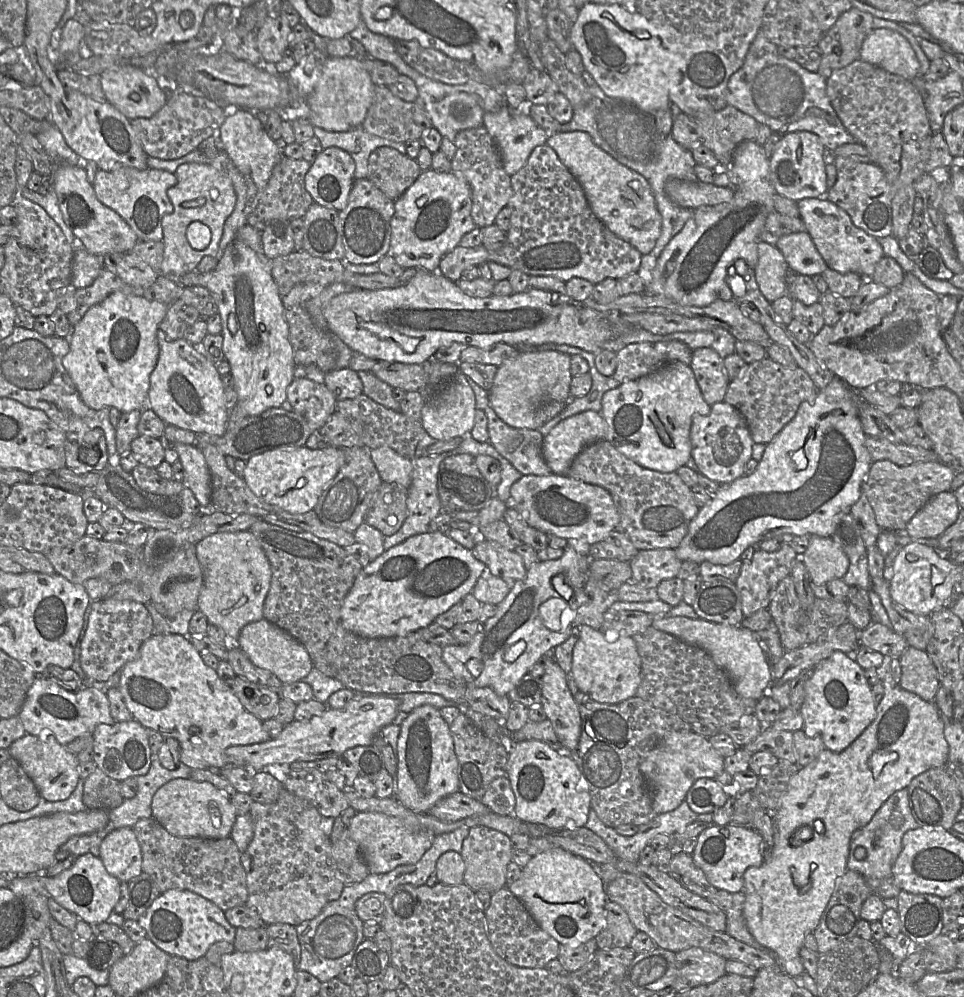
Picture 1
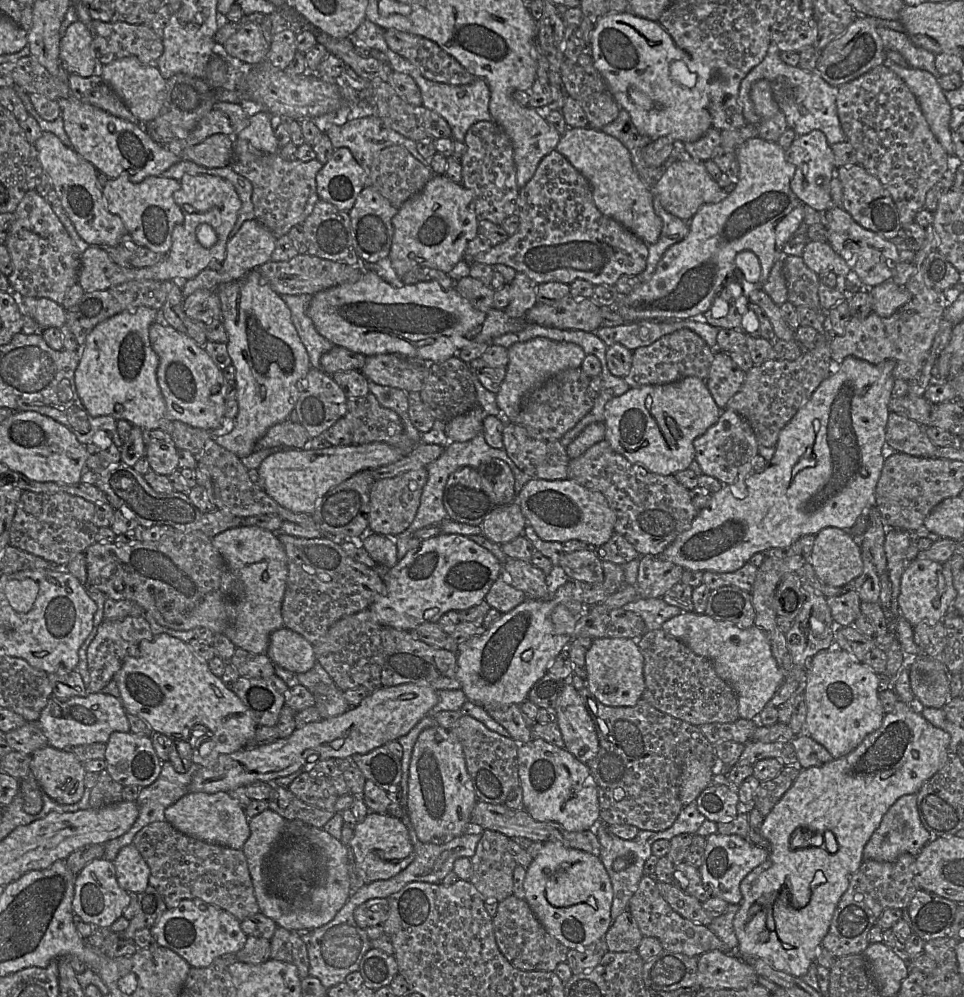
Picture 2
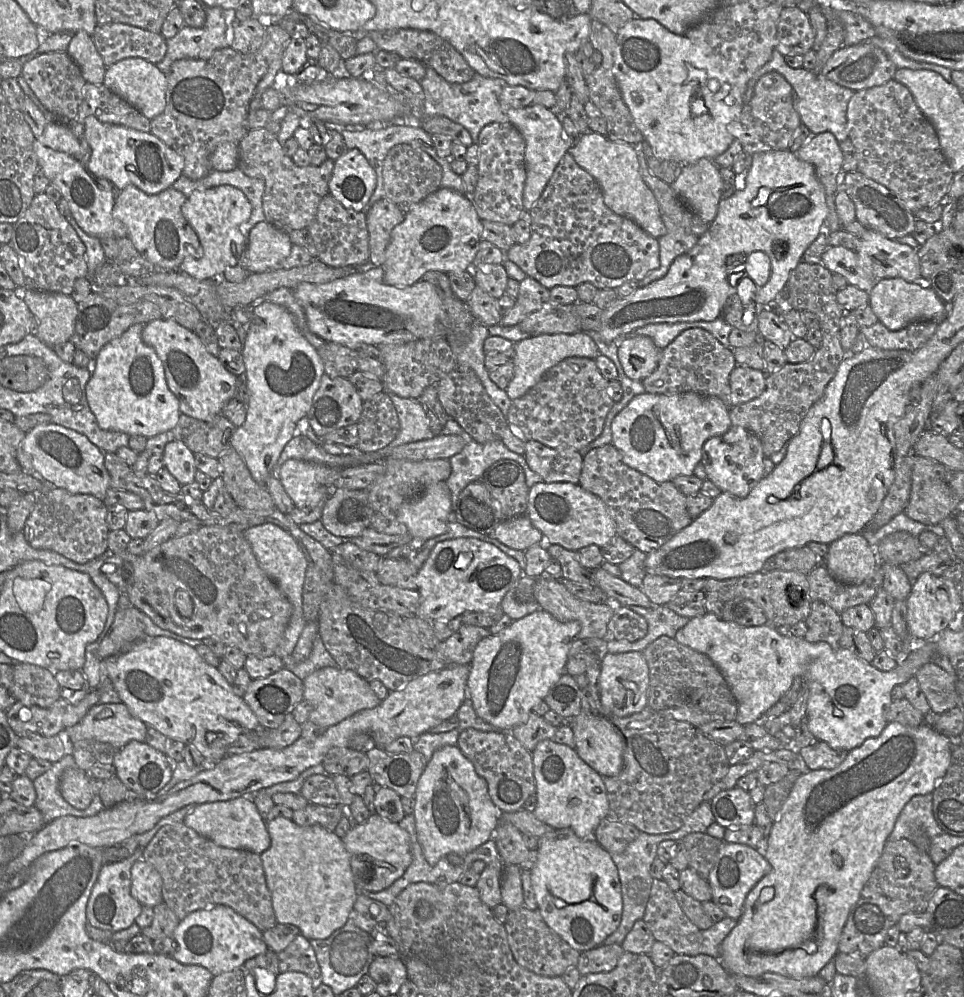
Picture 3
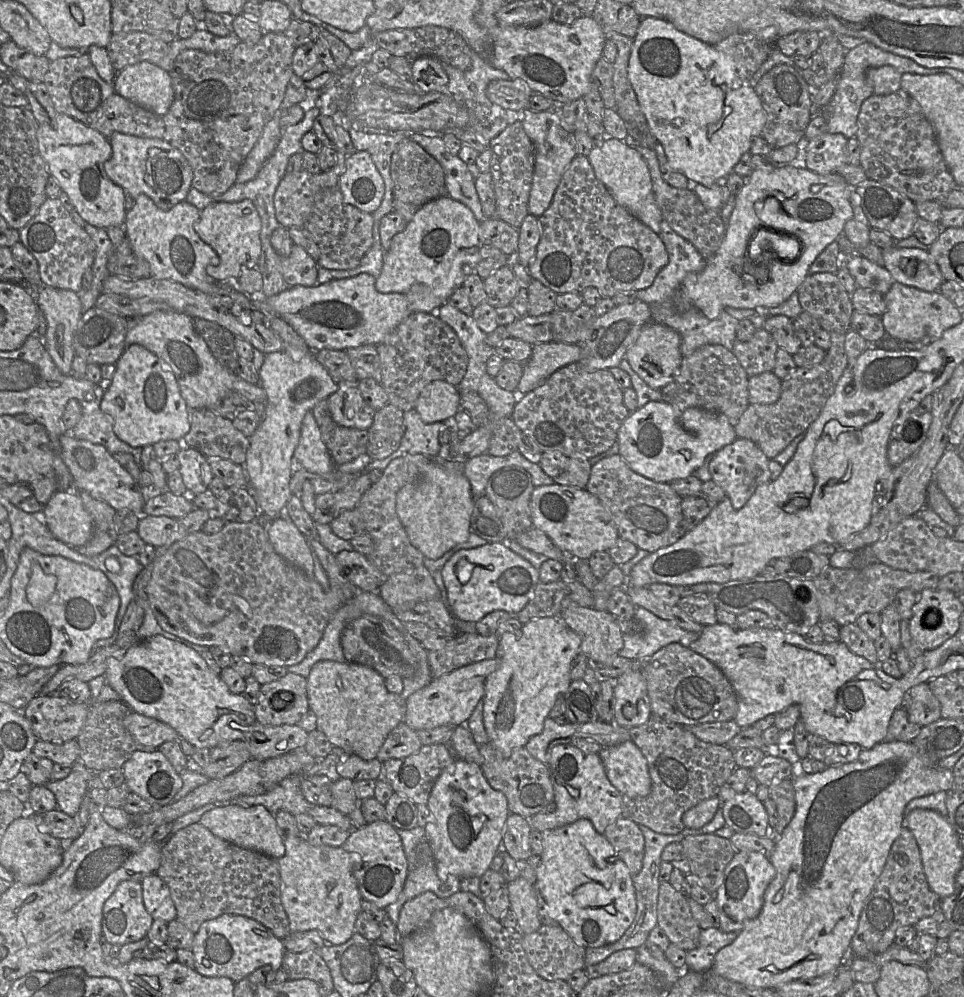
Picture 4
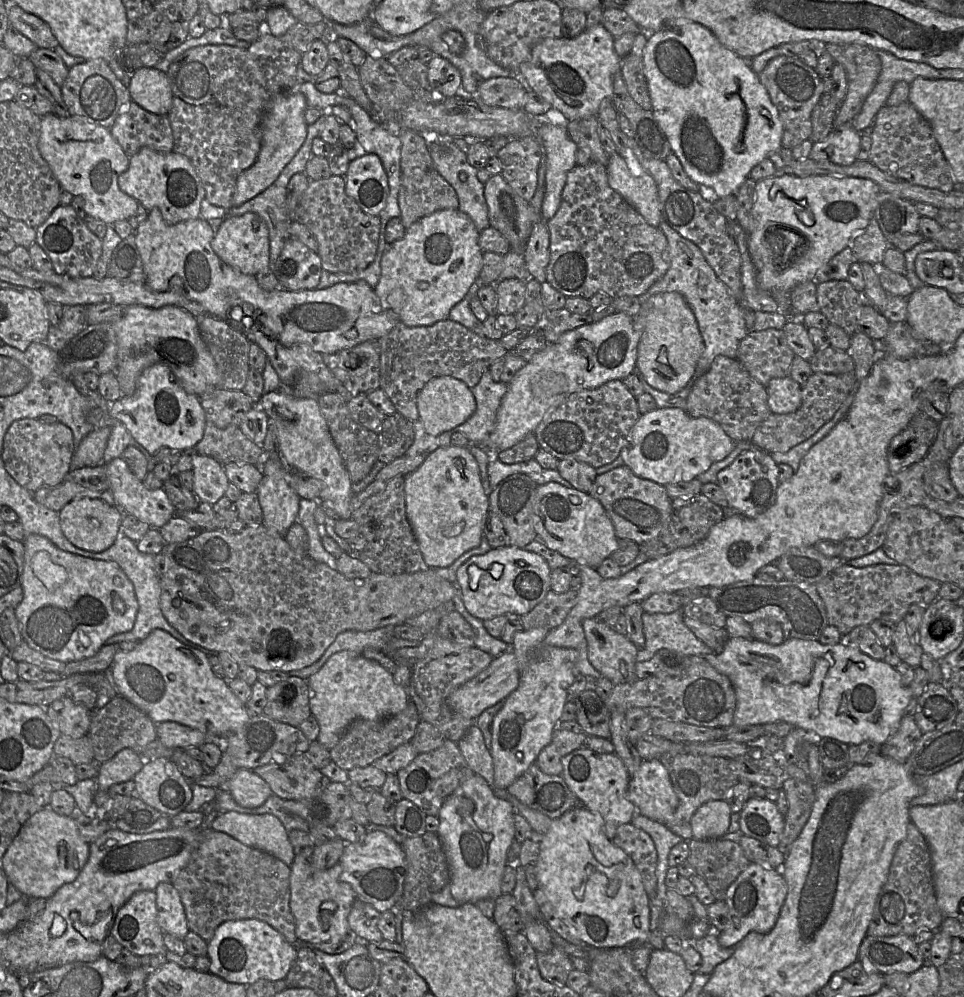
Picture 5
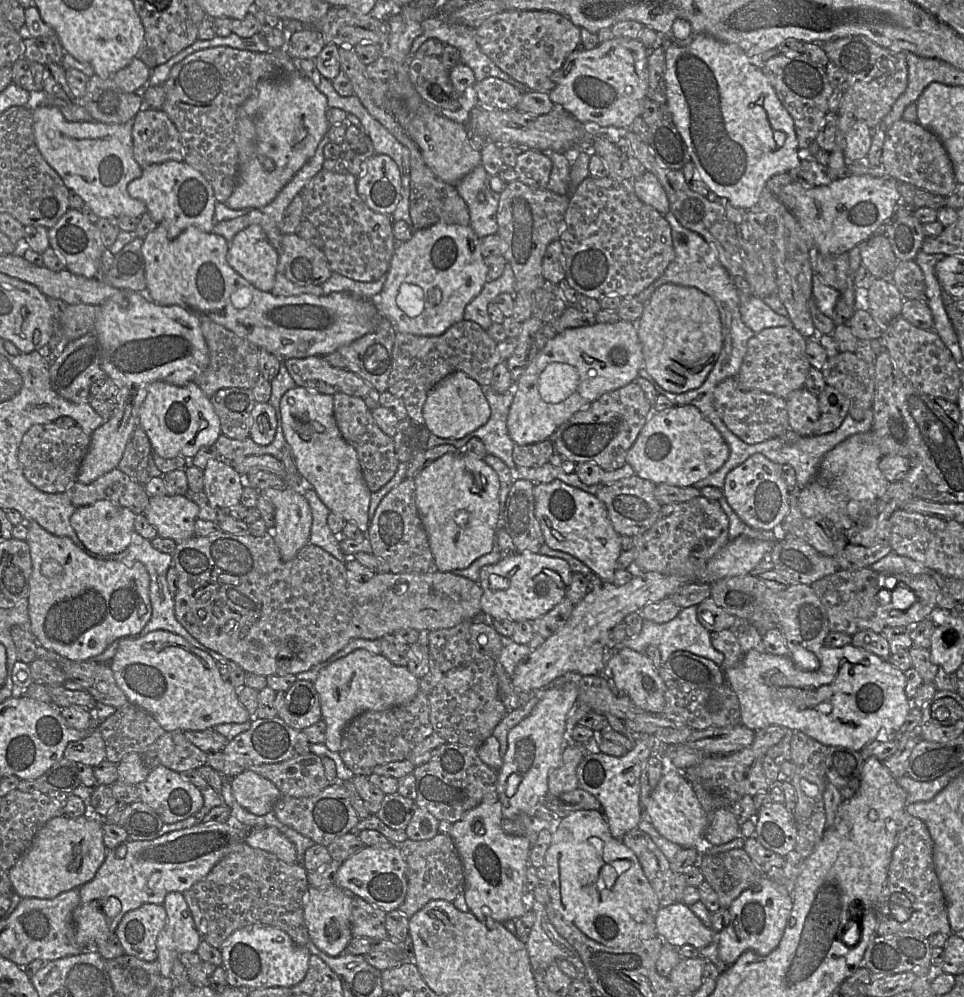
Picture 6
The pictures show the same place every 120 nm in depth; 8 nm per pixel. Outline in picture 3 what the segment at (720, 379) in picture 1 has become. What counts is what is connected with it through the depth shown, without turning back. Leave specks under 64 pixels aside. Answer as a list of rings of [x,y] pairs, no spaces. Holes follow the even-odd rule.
[[[737,365],[729,377],[729,406],[733,407],[759,397],[766,387],[766,372]]]

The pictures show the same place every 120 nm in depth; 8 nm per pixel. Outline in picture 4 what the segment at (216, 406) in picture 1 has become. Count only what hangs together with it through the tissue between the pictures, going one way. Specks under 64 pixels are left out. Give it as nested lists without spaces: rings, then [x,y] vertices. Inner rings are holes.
[[[155,311],[137,318],[129,318],[126,346],[139,344],[165,361],[176,377],[181,396],[188,408],[209,409],[228,393],[236,392],[251,401],[265,403],[266,394],[259,384],[246,382],[225,368],[214,357],[203,338],[196,332],[193,319],[177,311]]]

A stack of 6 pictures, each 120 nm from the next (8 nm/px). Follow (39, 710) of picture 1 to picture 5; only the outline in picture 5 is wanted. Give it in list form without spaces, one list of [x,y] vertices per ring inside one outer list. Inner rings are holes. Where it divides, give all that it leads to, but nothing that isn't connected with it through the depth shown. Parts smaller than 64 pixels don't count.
[[[177,722],[156,723],[156,733],[157,740],[172,749],[199,747],[208,740],[203,732]]]

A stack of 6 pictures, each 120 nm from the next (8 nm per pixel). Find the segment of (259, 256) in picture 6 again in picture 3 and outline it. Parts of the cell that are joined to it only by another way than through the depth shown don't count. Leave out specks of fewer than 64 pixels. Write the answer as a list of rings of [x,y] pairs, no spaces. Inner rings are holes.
[[[230,185],[195,190],[187,197],[181,212],[196,232],[204,254],[199,259],[186,256],[178,268],[179,271],[198,280],[215,279],[214,277],[222,277],[227,267],[239,264],[239,258],[248,242],[248,236],[241,232],[241,224],[250,218],[252,212],[251,203],[241,190]]]

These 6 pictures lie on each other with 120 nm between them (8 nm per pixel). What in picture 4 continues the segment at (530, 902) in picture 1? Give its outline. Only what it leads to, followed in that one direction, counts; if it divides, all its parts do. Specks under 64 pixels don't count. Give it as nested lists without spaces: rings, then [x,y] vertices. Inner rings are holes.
[[[581,818],[573,823],[542,832],[543,852],[536,872],[536,885],[555,919],[580,946],[594,948],[619,940],[633,923],[637,902],[633,875],[619,858],[611,843],[597,832],[592,822]]]

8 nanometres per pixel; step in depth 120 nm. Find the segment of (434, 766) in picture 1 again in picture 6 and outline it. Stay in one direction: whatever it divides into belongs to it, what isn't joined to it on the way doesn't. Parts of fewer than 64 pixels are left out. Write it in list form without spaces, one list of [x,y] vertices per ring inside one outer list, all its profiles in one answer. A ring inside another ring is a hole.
[[[498,800],[495,803],[480,803],[452,824],[450,837],[465,873],[464,897],[470,912],[481,922],[516,920],[531,911],[536,900],[527,880],[532,842],[526,836],[505,833],[501,826],[502,818],[502,805]]]

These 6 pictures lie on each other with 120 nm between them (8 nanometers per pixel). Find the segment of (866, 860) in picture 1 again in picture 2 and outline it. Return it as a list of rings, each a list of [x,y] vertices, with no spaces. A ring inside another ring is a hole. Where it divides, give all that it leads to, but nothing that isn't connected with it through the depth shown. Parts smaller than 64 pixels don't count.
[[[917,795],[901,796],[886,812],[878,828],[873,832],[863,850],[865,860],[884,862],[895,861],[900,855],[910,853],[916,856],[921,849],[932,839],[933,835],[923,826],[918,809]]]

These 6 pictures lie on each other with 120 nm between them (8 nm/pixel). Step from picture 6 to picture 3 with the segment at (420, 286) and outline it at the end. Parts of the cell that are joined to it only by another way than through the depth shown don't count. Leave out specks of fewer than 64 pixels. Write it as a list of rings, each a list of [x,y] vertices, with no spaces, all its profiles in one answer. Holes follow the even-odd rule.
[[[440,187],[405,213],[404,220],[392,230],[390,243],[383,266],[384,281],[388,285],[407,287],[422,280],[428,271],[446,274],[461,274],[473,266],[473,261],[482,240],[483,221],[471,202],[471,196]]]

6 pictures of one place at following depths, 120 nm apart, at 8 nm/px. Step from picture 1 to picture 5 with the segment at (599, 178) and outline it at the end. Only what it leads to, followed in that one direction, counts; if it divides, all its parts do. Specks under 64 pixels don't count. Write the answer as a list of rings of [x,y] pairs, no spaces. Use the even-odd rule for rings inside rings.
[[[619,150],[606,165],[608,183],[610,187],[619,193],[644,219],[653,227],[659,227],[661,222],[660,203],[657,185],[654,178],[638,162],[632,151]]]

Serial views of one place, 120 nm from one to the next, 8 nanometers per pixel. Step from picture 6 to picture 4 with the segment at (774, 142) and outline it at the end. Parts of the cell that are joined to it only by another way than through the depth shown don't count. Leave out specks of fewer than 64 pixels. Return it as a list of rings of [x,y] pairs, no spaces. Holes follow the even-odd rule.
[[[663,18],[641,19],[633,37],[628,78],[647,124],[663,146],[668,164],[674,171],[710,187],[733,172],[742,155],[750,151],[753,138],[761,135],[766,122],[766,112],[755,88],[750,85],[750,78],[767,59],[774,45],[760,40],[753,33],[734,33],[715,45],[709,45],[678,30]]]

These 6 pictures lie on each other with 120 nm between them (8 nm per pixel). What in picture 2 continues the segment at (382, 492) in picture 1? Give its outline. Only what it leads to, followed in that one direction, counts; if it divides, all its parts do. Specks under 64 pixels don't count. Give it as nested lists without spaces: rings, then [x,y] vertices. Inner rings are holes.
[[[423,467],[393,478],[377,480],[370,490],[369,531],[385,536],[396,536],[404,532],[415,518],[427,477],[427,470]]]

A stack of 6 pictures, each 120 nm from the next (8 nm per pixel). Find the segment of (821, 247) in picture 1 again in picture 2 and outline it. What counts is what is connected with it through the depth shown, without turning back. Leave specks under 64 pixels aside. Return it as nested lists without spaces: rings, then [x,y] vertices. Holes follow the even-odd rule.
[[[842,207],[826,210],[823,225],[827,229],[827,243],[846,261],[862,287],[872,288],[893,277],[900,250],[892,240],[863,228]]]

